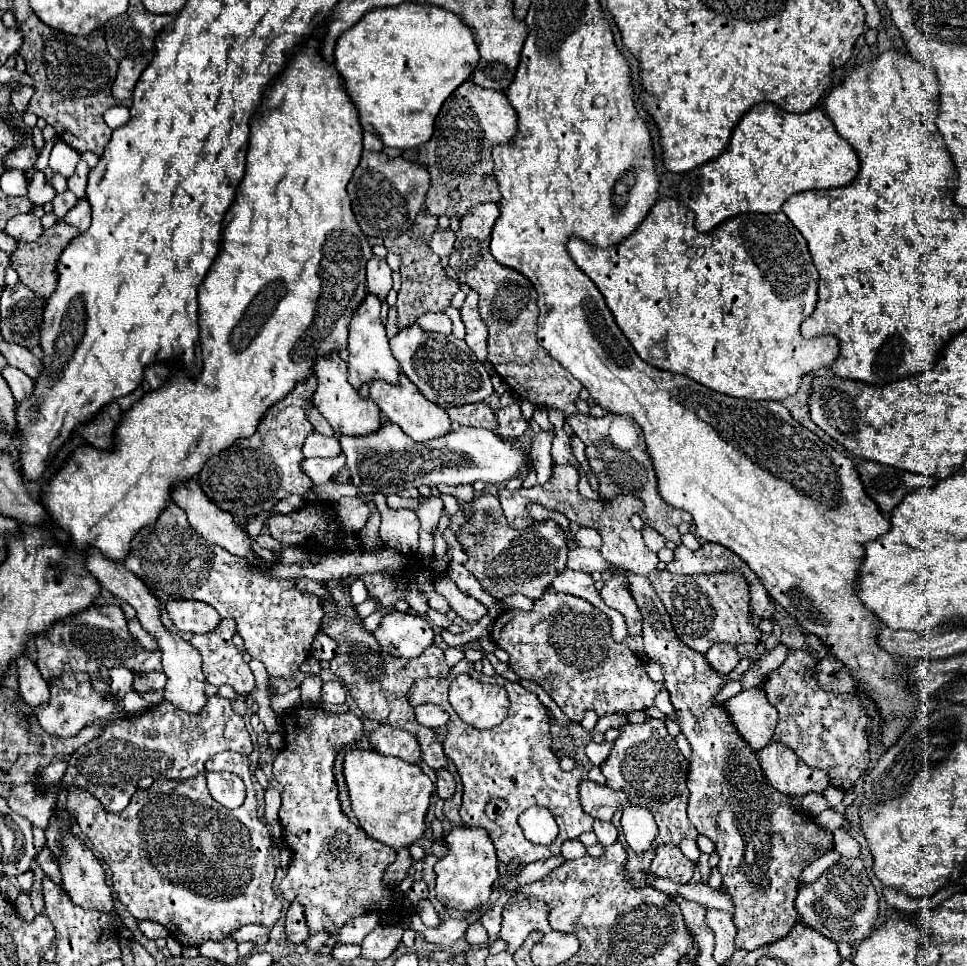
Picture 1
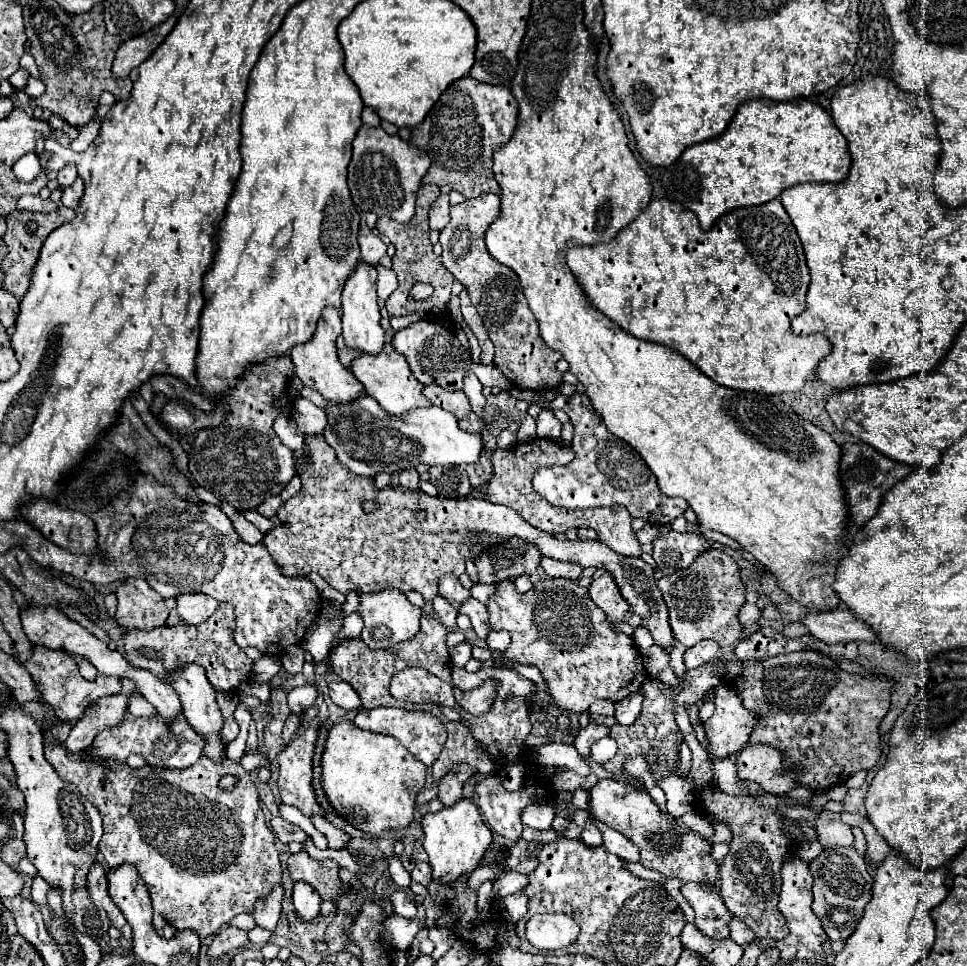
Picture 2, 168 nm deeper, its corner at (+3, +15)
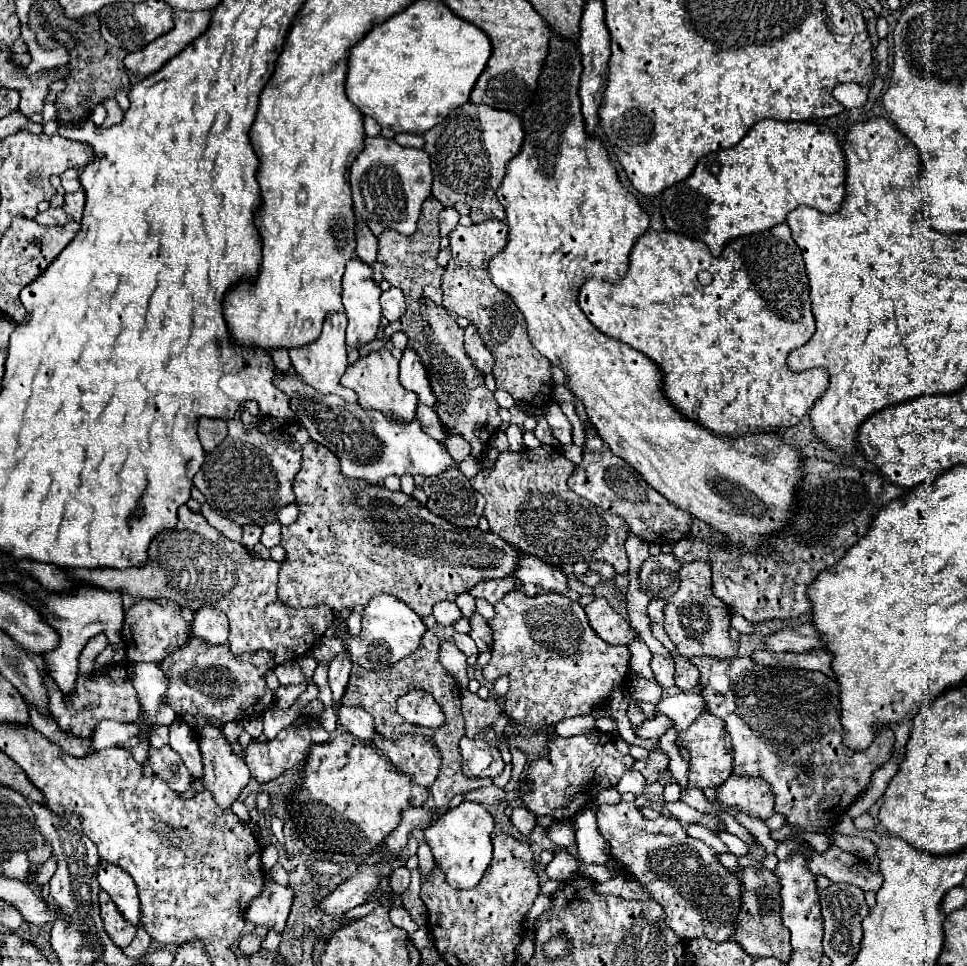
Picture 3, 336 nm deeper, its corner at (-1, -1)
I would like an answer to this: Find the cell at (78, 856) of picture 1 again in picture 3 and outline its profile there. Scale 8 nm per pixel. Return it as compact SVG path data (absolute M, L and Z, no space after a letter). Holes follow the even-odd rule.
M100 892L100 916L104 920L104 930L108 932L112 942L118 948L126 948L132 942L132 938L136 936L138 928L124 920L124 916L118 912L116 904L104 892Z

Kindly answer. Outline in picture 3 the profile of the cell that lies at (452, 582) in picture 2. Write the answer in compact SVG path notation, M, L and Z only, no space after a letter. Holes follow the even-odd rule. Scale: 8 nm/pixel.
M440 602L434 606L432 616L436 618L436 622L440 626L452 626L454 622L458 622L462 618L462 614L458 612L458 606L454 602Z

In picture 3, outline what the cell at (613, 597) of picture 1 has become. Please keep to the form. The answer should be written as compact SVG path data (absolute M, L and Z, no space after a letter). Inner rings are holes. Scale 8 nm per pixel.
M596 598L584 608L592 630L608 644L632 644L636 640L634 628L606 602L606 598Z

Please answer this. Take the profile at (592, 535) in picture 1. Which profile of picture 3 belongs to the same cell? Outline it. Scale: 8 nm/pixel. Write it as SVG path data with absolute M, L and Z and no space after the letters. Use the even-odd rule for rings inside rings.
M592 562L590 564L590 570L596 572L602 580L612 580L616 576L614 568L610 568L610 564L604 564L604 562Z

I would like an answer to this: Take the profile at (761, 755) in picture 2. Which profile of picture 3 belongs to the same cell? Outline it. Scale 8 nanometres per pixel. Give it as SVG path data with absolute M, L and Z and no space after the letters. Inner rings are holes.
M730 776L716 788L716 800L724 806L736 806L740 812L766 820L774 814L774 794L764 780L746 780Z

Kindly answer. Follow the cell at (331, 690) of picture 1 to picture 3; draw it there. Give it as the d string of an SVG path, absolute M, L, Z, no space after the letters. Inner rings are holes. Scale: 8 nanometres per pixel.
M340 706L338 710L338 722L354 736L358 736L364 742L372 742L376 736L374 730L374 718L362 710L362 708L346 708Z

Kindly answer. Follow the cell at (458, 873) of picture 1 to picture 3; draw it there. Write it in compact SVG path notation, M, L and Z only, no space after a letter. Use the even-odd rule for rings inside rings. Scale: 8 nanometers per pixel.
M462 802L460 806L440 814L424 830L424 838L432 848L436 864L438 868L442 868L442 872L446 872L446 880L450 882L450 886L460 890L478 886L478 882L484 876L484 870L492 860L492 838L490 838L492 828L494 828L494 820L482 804Z

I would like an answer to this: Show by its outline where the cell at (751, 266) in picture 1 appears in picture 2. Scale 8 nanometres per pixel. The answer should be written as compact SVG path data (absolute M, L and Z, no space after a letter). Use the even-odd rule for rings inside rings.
M656 198L646 206L644 212L640 212L640 216L634 222L630 222L626 228L622 228L622 232L612 242L596 244L596 246L578 246L578 244L572 246L566 254L566 264L576 274L590 304L594 304L598 310L602 310L622 330L630 332L636 338L656 342L656 344L662 344L662 346L668 346L668 348L680 352L684 358L688 358L692 364L696 364L700 372L704 372L708 378L712 378L714 382L728 386L728 388L762 392L762 394L798 392L804 386L804 380L808 378L808 374L812 374L816 370L818 362L832 352L832 344L826 336L822 336L822 334L796 336L790 328L790 320L806 308L806 292L808 292L808 284L810 284L810 274L808 274L802 242L796 234L796 228L792 224L790 216L786 214L786 210L778 198L770 200L766 204L760 204L760 206L732 210L732 212L724 214L722 218L718 218L710 230L702 230L696 220L696 214L686 210L682 204L666 200L666 198L660 198L660 200Z

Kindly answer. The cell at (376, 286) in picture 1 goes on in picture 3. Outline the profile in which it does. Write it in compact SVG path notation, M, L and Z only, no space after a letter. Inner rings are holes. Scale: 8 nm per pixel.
M366 222L356 224L356 256L364 260L368 266L376 262L376 250L378 250L378 240L366 226Z

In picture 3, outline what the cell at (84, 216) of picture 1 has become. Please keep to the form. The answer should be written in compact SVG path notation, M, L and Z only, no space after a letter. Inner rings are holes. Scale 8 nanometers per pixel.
M80 188L78 192L64 194L64 210L66 210L66 212L68 212L76 222L80 222L80 220L82 220L84 202L86 202L86 194L84 194L84 190L82 190L82 188Z

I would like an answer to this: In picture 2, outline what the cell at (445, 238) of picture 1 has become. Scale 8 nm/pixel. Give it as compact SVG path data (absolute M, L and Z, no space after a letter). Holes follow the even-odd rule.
M438 196L430 208L430 230L442 232L450 222L450 202L448 196Z

